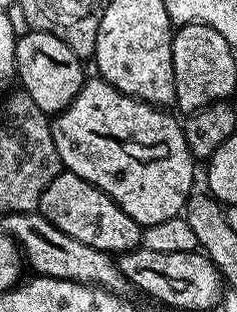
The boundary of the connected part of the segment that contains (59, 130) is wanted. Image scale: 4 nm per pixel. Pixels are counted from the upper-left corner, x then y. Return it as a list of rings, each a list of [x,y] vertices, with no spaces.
[[[98,76],[88,77],[67,109],[54,115],[51,131],[57,156],[63,161],[63,170],[71,170],[81,180],[89,180],[101,192],[105,192],[141,228],[161,224],[161,220],[180,217],[187,199],[193,193],[197,159],[189,152],[185,142],[183,123],[167,114],[166,109],[150,106],[140,98],[123,94],[113,84]]]

